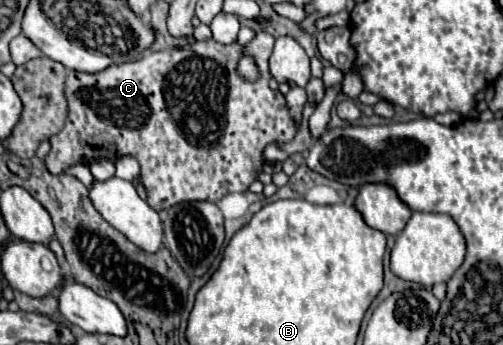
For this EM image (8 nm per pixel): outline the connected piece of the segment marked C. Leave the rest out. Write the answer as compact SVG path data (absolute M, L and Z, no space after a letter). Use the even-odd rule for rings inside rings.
M257 33L253 41L249 41L247 45L237 45L237 43L231 43L231 45L221 45L213 39L207 39L207 41L199 41L199 49L195 49L195 69L193 69L193 49L191 47L177 47L177 49L165 49L165 51L153 51L153 53L145 53L141 59L135 59L133 63L121 63L117 67L107 67L105 71L99 71L99 73L79 73L79 71L69 71L69 77L67 77L67 89L65 89L65 95L69 99L69 117L65 121L65 127L55 135L51 137L51 151L49 155L45 157L45 165L51 173L63 173L71 163L81 163L81 161L93 161L93 159L109 159L109 161L117 161L119 157L123 155L131 155L139 161L141 165L141 177L139 181L143 183L143 187L147 189L147 203L155 209L155 211L165 211L177 203L183 203L183 201L219 201L223 195L229 193L229 189L233 193L245 193L249 189L249 185L255 181L255 169L263 165L263 149L265 145L269 143L285 143L285 141L291 141L297 133L297 125L289 113L289 107L287 107L287 101L285 97L281 95L281 91L275 91L269 87L269 81L271 81L271 73L269 73L269 57L271 57L271 51L273 51L273 35L269 33ZM243 53L249 53L253 57L257 57L257 65L259 65L259 71L261 71L261 77L257 81L245 81L237 75L235 67L237 67L237 61Z

